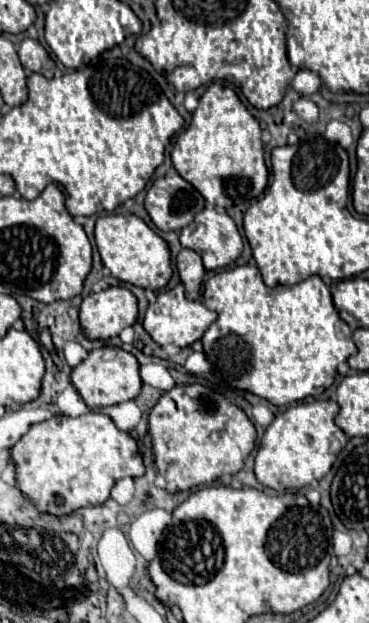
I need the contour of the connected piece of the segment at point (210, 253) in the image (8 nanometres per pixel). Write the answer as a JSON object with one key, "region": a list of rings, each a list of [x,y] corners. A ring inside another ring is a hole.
{"region":[[[212,207],[198,213],[194,217],[194,221],[180,231],[180,243],[182,243],[182,247],[194,249],[202,257],[206,271],[228,267],[242,253],[242,237],[238,233],[236,223],[232,221],[232,217],[226,211],[218,211],[218,209],[212,209]]]}

